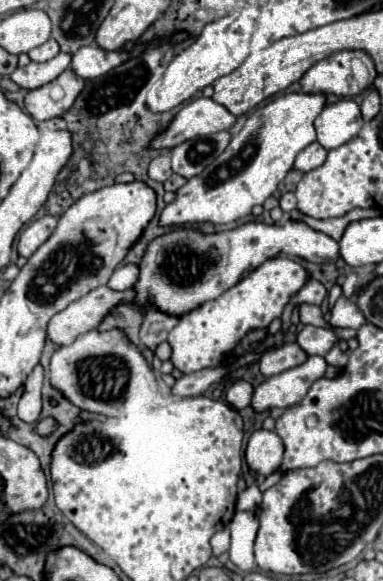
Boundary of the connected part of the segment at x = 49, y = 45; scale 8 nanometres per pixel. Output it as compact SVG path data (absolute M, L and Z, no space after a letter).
M50 38L50 40L48 40L48 42L44 42L42 46L38 46L38 48L30 50L30 52L28 52L28 56L30 56L30 60L34 60L34 62L46 62L46 60L54 58L58 52L60 52L60 46L56 44L56 40L54 40L54 38Z

